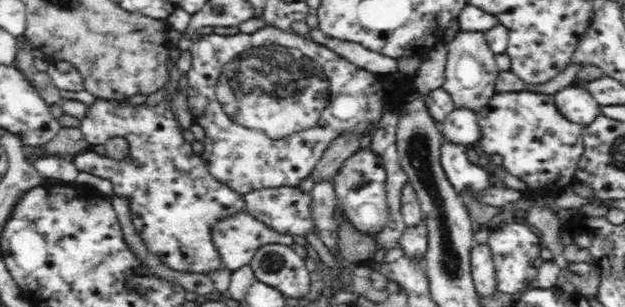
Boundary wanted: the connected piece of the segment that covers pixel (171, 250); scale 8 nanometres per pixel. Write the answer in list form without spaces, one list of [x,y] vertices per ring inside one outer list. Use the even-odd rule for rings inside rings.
[[[99,99],[97,104],[93,103],[93,106],[89,106],[79,128],[91,146],[103,145],[109,138],[115,136],[123,136],[129,142],[130,154],[127,159],[115,161],[106,156],[87,154],[76,158],[73,164],[82,172],[90,171],[95,176],[109,180],[113,184],[114,194],[117,194],[117,197],[125,196],[131,202],[130,218],[151,254],[159,256],[161,262],[169,266],[169,269],[173,268],[181,272],[191,270],[191,272],[205,274],[213,270],[225,270],[221,253],[213,244],[210,226],[220,218],[245,211],[247,205],[244,196],[214,178],[207,169],[206,162],[203,162],[203,158],[195,154],[193,144],[183,140],[179,132],[179,124],[173,112],[169,110],[169,106],[159,103],[153,108],[125,106],[125,104],[117,104],[113,99],[111,102],[107,99]]]

